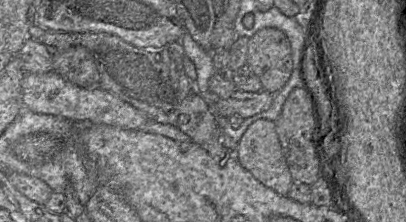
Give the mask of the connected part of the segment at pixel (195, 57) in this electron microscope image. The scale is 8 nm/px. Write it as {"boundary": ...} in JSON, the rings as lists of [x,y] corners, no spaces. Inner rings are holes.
{"boundary":[[[184,33],[179,42],[184,48],[185,56],[194,63],[196,68],[195,91],[204,99],[212,112],[212,105],[217,100],[209,89],[209,80],[216,72],[212,51],[204,50],[188,33]]]}

